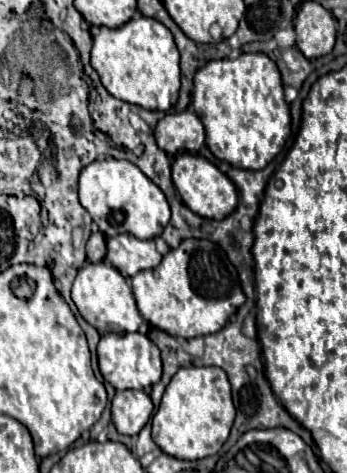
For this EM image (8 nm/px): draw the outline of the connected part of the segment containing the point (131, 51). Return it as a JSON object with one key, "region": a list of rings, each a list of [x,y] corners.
{"region":[[[136,16],[130,22],[126,22],[120,28],[100,28],[100,32],[94,36],[94,46],[92,46],[92,68],[98,72],[100,82],[104,88],[118,100],[142,106],[146,110],[160,110],[166,112],[170,110],[176,100],[178,100],[178,90],[180,90],[180,54],[174,44],[172,32],[160,24],[154,18],[146,16]]]}

